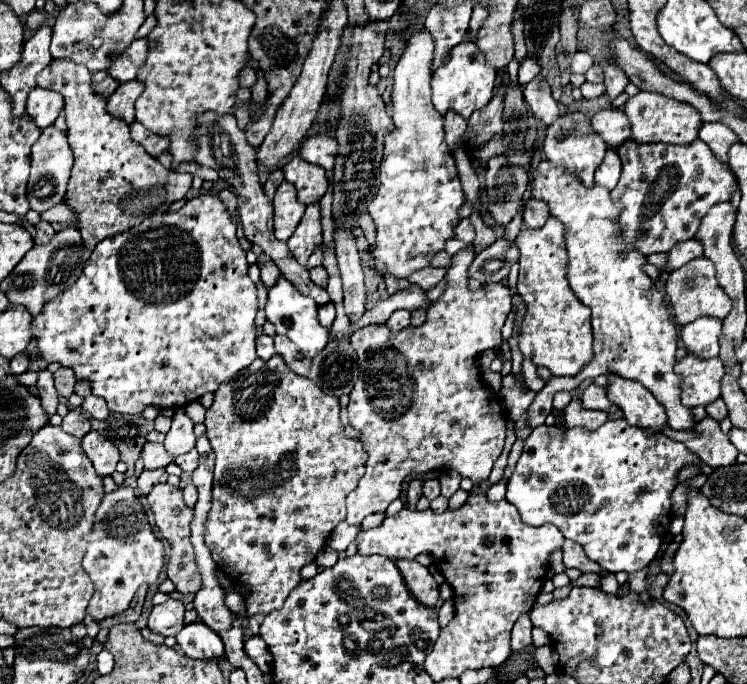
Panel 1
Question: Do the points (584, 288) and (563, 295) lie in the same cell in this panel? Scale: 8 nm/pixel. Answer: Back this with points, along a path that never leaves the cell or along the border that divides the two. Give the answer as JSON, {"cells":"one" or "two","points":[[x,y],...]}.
{"cells":"two","points":[[553,215],[562,221],[565,229],[564,239],[568,258],[567,280],[575,296],[585,306],[590,308],[594,354],[593,359],[577,374]]}

